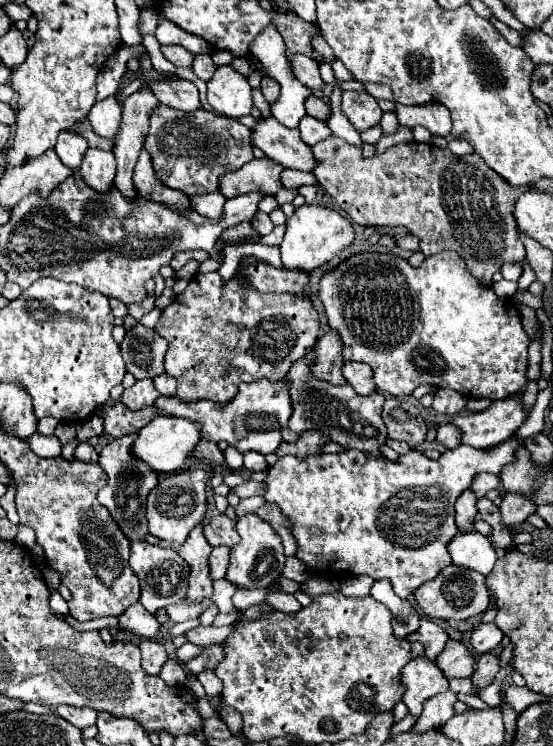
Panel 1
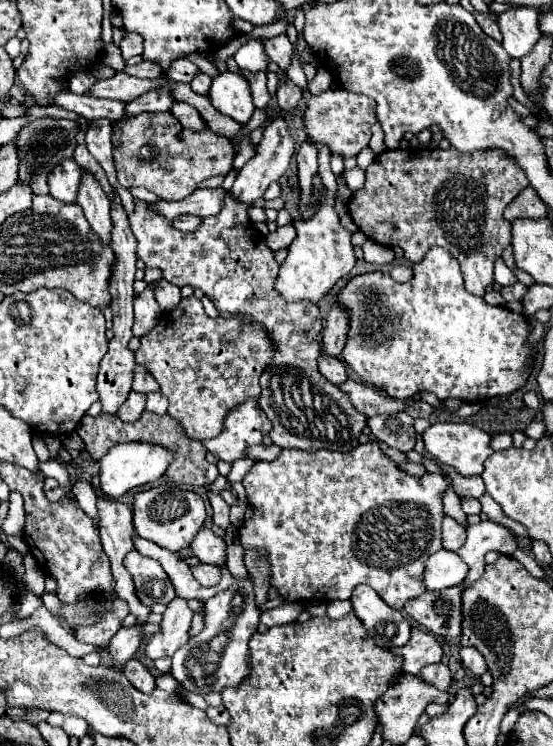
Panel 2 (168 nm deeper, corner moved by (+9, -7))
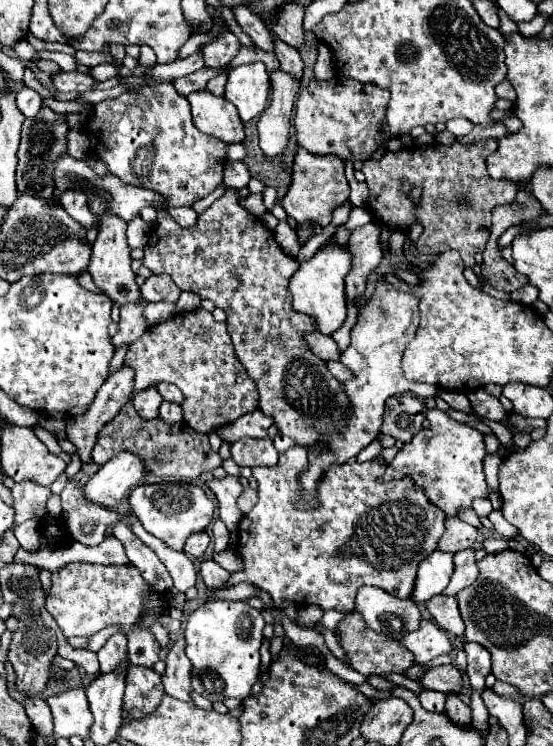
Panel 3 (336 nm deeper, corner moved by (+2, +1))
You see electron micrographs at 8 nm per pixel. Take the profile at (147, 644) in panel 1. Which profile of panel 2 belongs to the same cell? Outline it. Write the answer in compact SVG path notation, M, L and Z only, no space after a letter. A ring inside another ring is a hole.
M132 658L128 664L126 664L126 670L124 670L124 676L128 678L128 682L144 692L144 694L150 694L154 690L154 676L150 674L150 670L136 658Z

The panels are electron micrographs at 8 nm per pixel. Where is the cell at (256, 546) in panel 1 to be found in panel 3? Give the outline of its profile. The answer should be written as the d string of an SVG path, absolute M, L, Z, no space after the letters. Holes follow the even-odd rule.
M215 598L193 610L183 632L187 640L187 656L193 664L193 690L211 702L223 702L231 696L241 700L247 698L259 678L259 648L263 644L263 626L265 620L261 612L251 608L245 600Z

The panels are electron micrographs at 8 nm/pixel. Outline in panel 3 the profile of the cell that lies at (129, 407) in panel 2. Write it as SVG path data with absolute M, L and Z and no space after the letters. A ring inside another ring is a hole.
M153 386L149 390L139 390L131 398L131 404L135 406L137 414L141 414L141 418L145 418L145 420L151 420L151 418L159 416L159 404L161 402L163 402L163 398Z

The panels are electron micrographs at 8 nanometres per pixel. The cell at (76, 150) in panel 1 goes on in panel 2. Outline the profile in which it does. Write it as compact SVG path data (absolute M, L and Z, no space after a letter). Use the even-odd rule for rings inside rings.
M66 158L66 162L60 162L50 174L50 196L60 202L76 202L80 178L82 174L76 160Z

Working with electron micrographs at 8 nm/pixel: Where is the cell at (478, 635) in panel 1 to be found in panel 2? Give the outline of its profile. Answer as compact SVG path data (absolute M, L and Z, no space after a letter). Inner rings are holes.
M460 648L460 658L462 658L462 666L474 678L480 678L486 672L486 662L484 662L482 654L478 654L478 650L474 650L474 648Z

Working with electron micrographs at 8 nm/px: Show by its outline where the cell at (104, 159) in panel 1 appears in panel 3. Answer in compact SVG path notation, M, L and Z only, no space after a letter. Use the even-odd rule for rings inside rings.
M105 214L105 218L99 218L99 234L93 244L93 254L91 254L91 264L89 264L89 274L93 276L93 282L117 304L123 306L127 302L135 302L141 298L139 286L135 284L135 272L131 270L131 256L129 256L129 246L125 238L125 228L127 222L121 222L117 214Z

